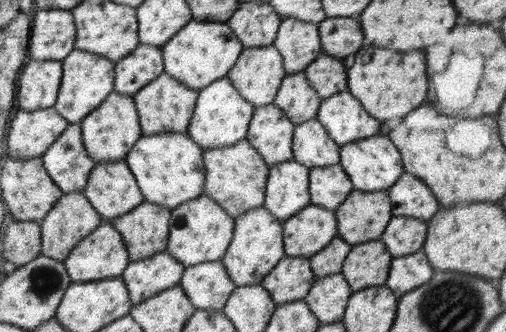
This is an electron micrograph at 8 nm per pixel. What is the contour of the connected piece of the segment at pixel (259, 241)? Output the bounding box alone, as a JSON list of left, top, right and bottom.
[222,206,286,287]

